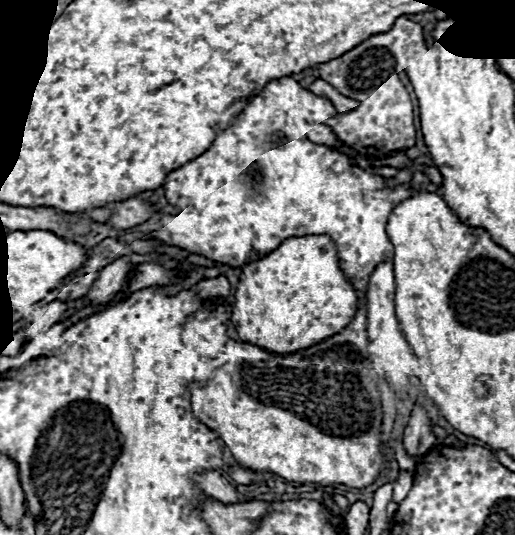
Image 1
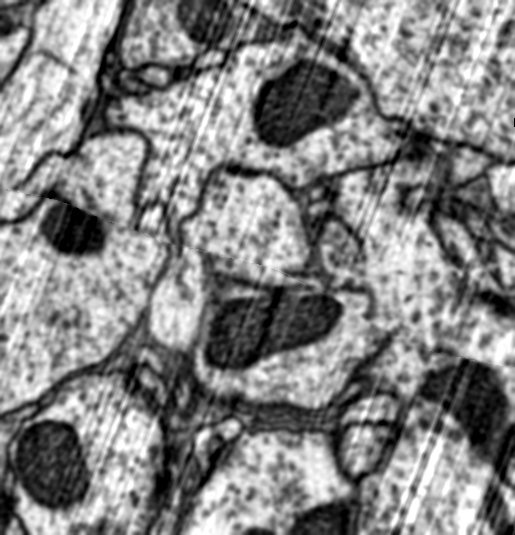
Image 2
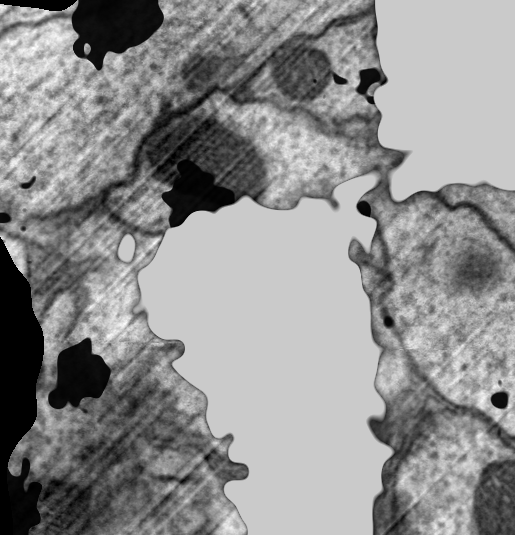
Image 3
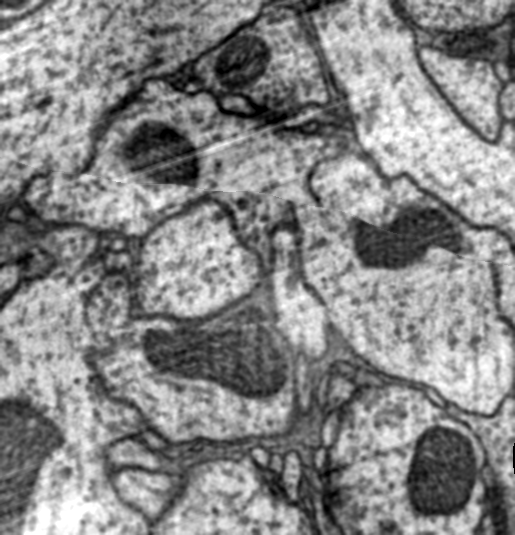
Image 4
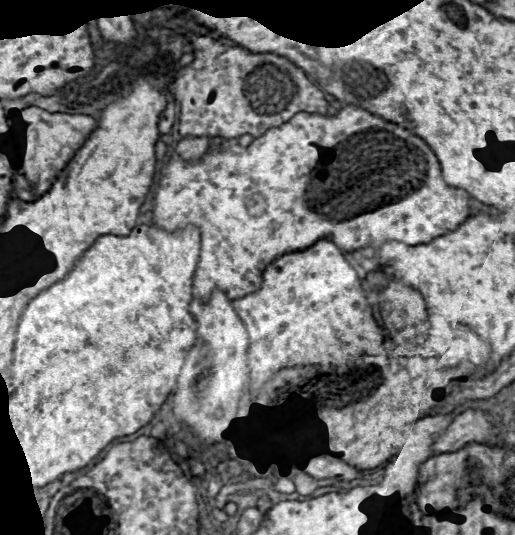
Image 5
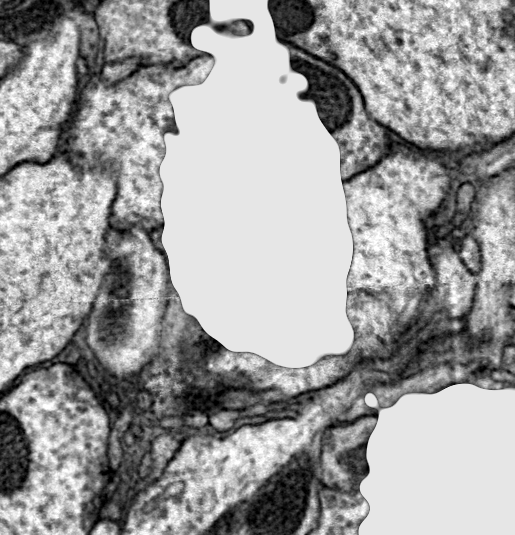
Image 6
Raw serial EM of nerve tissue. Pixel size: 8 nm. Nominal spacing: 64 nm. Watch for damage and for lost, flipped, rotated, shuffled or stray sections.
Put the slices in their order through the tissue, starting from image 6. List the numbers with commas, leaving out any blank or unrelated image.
6, 5, 3, 2, 4, 1

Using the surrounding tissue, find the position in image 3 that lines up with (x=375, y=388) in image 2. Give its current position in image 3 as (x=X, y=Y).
(x=180, y=445)

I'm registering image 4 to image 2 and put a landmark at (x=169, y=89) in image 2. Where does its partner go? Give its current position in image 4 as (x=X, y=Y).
(x=286, y=128)

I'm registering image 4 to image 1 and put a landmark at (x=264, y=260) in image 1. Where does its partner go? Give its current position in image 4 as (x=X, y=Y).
(x=162, y=230)

